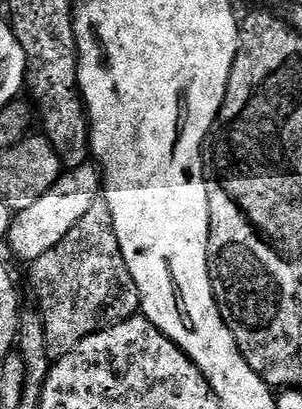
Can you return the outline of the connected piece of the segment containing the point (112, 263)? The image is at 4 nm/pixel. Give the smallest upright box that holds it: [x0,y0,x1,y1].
[29,203,141,359]

